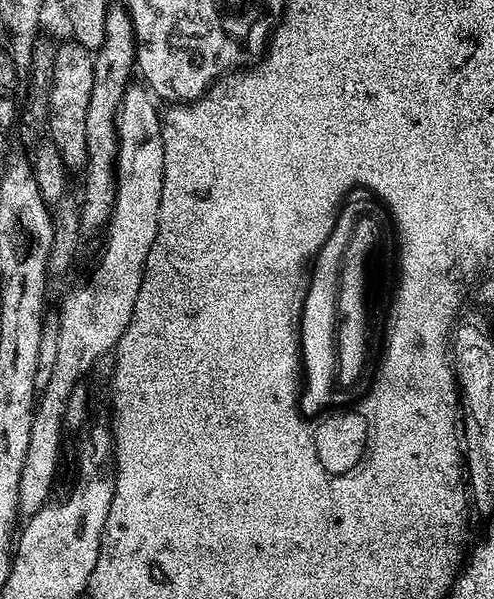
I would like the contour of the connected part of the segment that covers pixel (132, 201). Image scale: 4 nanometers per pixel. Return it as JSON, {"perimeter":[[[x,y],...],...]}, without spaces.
{"perimeter":[[[129,84],[121,96],[121,103],[116,112],[116,133],[120,137],[116,152],[116,202],[112,208],[112,218],[103,234],[104,250],[96,261],[88,281],[81,285],[73,284],[63,294],[64,306],[60,309],[58,320],[58,355],[54,359],[52,368],[47,374],[48,382],[43,382],[42,392],[36,402],[32,414],[30,427],[30,445],[26,447],[26,459],[22,463],[22,471],[18,479],[18,499],[16,500],[19,512],[25,518],[30,518],[42,508],[53,496],[52,483],[56,477],[56,467],[60,463],[60,431],[64,422],[64,408],[67,399],[74,393],[76,384],[83,379],[84,373],[92,369],[92,364],[99,357],[113,352],[126,327],[132,318],[134,303],[138,299],[140,284],[144,278],[144,264],[150,255],[150,247],[154,247],[154,239],[158,235],[158,211],[162,207],[162,183],[164,182],[164,144],[160,127],[162,113],[154,100],[153,94],[143,84]]]}

